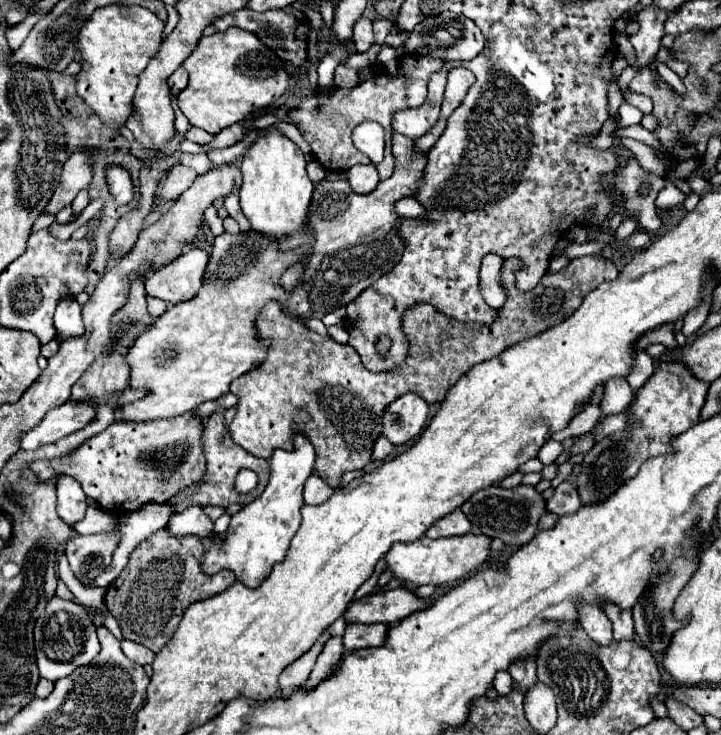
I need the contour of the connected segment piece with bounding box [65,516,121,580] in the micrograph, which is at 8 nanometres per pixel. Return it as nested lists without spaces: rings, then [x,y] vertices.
[[[115,516],[117,526],[111,534],[93,536],[73,536],[65,544],[65,554],[69,558],[71,570],[79,580],[97,578],[113,560],[113,552],[121,540],[121,518]]]

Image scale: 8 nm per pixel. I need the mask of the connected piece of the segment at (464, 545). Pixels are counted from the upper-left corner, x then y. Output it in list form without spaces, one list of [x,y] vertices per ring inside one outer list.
[[[461,534],[459,538],[439,538],[431,540],[427,536],[419,538],[419,542],[395,542],[391,550],[387,552],[385,560],[389,564],[389,570],[395,574],[395,578],[413,582],[417,586],[423,584],[449,584],[465,574],[477,570],[487,558],[489,558],[489,546],[491,538],[485,534]]]

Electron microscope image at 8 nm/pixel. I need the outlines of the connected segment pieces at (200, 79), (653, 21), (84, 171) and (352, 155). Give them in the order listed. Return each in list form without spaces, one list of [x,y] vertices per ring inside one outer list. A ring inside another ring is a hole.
[[[241,28],[203,36],[183,66],[189,74],[189,84],[177,96],[179,110],[191,126],[209,134],[219,134],[223,128],[245,120],[249,114],[269,106],[289,90],[285,64],[265,48],[255,34]]]
[[[653,6],[647,10],[641,10],[635,18],[639,22],[639,30],[629,36],[633,50],[635,50],[635,70],[641,70],[643,66],[651,64],[661,48],[661,38],[665,36],[665,10],[655,10]]]
[[[83,152],[71,154],[69,160],[65,162],[65,166],[63,166],[61,182],[55,188],[55,194],[53,194],[51,202],[47,204],[47,210],[59,212],[63,206],[71,204],[73,198],[77,196],[77,192],[89,186],[91,178],[93,178],[93,170],[91,170],[89,156],[83,154]]]
[[[407,54],[399,60],[397,78],[387,76],[385,70],[379,70],[377,66],[369,66],[361,72],[363,82],[357,88],[351,88],[351,90],[335,88],[333,92],[319,90],[311,98],[305,98],[301,102],[301,108],[293,110],[289,116],[297,122],[297,128],[301,130],[305,140],[311,144],[315,158],[323,164],[323,168],[329,168],[329,170],[349,170],[355,164],[369,164],[369,158],[365,154],[361,154],[355,146],[351,146],[351,132],[363,120],[379,122],[385,130],[385,158],[383,158],[383,162],[377,164],[377,172],[379,172],[381,180],[385,180],[393,174],[393,166],[395,166],[395,158],[391,154],[391,116],[397,110],[421,106],[427,98],[427,80],[429,80],[431,72],[441,70],[441,66],[443,66],[441,58],[411,56],[411,54]],[[381,76],[383,76],[383,88],[381,88]]]

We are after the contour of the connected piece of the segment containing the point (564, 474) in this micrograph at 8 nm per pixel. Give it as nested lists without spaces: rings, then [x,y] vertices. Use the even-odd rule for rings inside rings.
[[[570,460],[562,465],[560,465],[558,467],[557,476],[551,481],[551,487],[557,488],[557,486],[561,482],[565,481],[567,479],[567,477],[572,473],[572,469],[573,469],[574,465],[576,465],[576,464],[572,464],[570,462]]]

